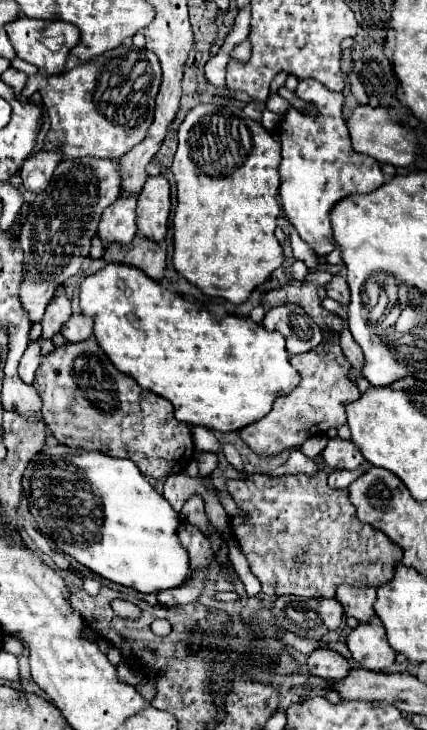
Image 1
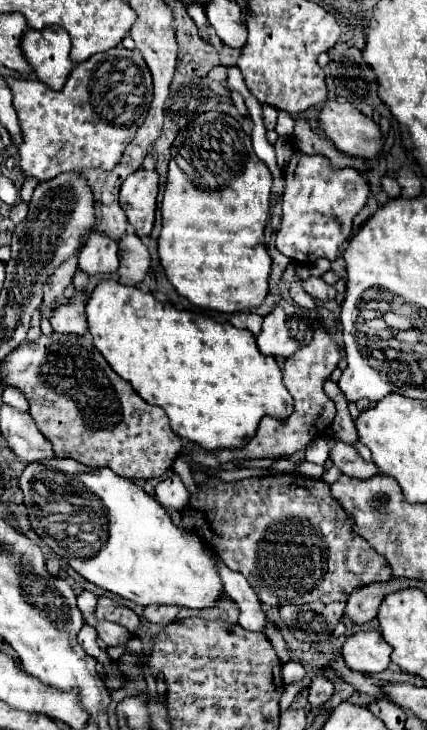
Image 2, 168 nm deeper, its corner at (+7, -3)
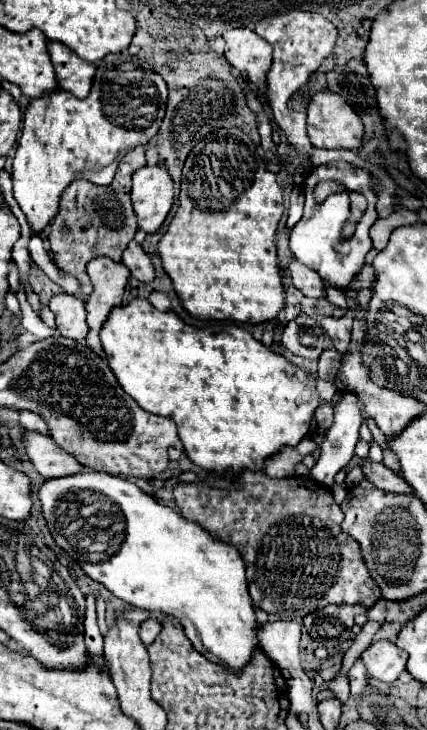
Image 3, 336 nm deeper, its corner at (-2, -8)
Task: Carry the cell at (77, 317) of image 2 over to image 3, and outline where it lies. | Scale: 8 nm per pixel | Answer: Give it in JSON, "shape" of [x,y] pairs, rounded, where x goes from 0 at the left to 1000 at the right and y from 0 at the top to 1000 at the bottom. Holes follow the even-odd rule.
{"shape":[[[136,401],[117,410],[112,421],[131,432],[136,456],[150,462],[169,462],[178,467],[201,464],[206,459],[206,442],[201,442],[201,423],[197,412],[178,404]]]}

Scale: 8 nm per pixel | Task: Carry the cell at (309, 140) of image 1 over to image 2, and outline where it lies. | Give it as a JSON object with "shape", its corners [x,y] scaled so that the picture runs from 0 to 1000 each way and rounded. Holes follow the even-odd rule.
{"shape":[[[686,205],[667,227],[667,268],[658,277],[663,304],[644,321],[644,337],[696,362],[728,364],[742,353],[789,356],[799,337],[822,326],[827,296],[859,279],[864,252],[827,230],[785,233],[756,214],[714,214]]]}

